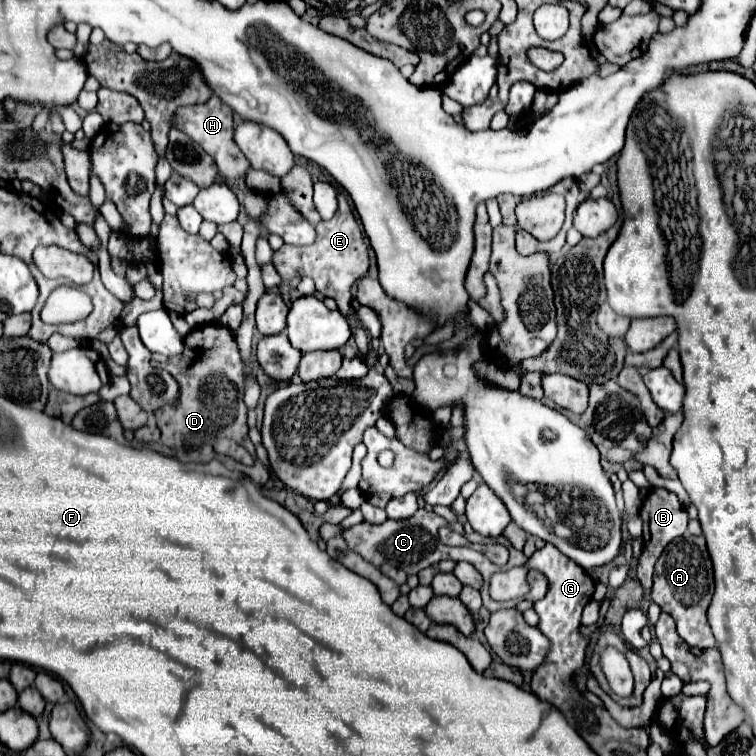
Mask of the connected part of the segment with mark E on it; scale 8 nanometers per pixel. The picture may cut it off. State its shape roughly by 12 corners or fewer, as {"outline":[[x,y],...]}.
{"outline":[[339,193],[309,247],[283,245],[273,265],[285,281],[311,277],[355,319],[351,287],[369,269],[369,249]]}

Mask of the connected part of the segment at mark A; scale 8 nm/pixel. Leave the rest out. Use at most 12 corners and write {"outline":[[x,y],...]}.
{"outline":[[681,535],[655,563],[651,599],[699,649],[713,567],[705,537]]}

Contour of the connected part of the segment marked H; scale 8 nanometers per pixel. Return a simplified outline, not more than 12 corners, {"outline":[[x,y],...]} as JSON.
{"outline":[[217,95],[177,109],[175,127],[225,179],[251,165],[233,141],[233,111]]}

